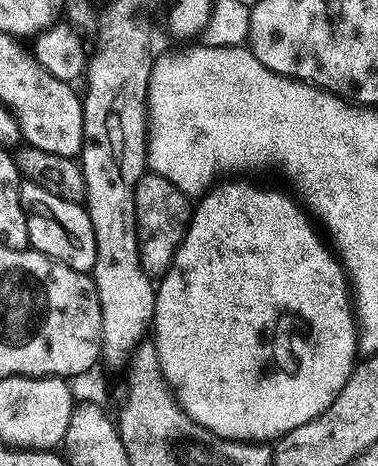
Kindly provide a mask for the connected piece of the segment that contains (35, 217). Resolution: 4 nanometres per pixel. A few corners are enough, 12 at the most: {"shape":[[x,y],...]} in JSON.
{"shape":[[35,183],[19,189],[27,242],[94,272],[97,241],[83,203]]}

